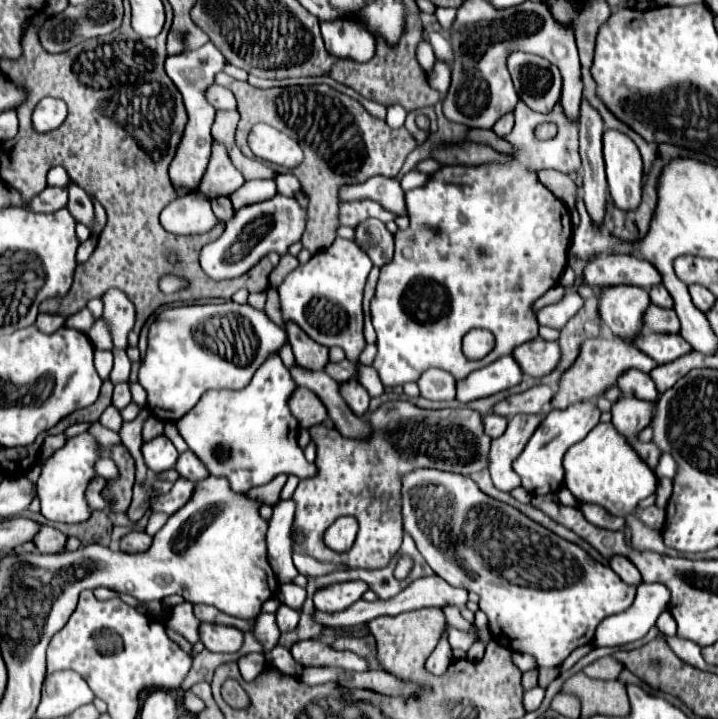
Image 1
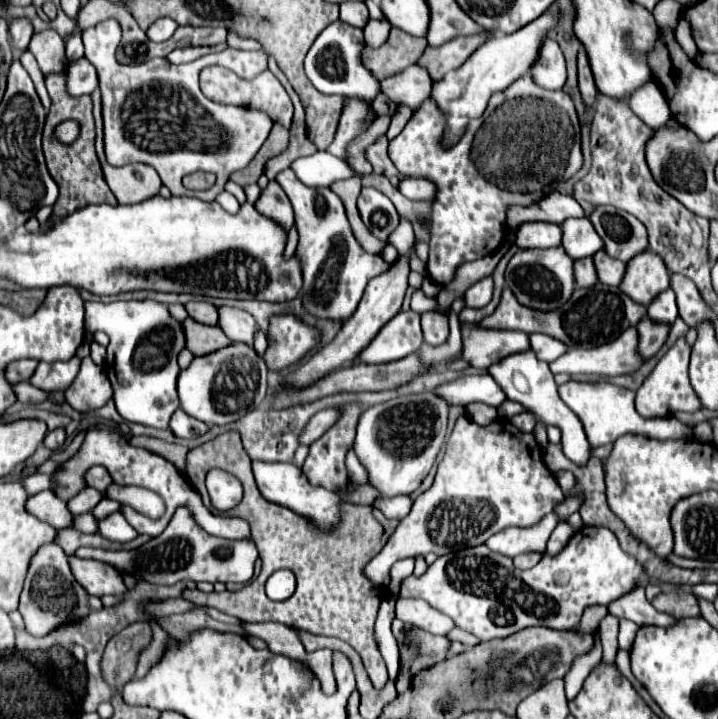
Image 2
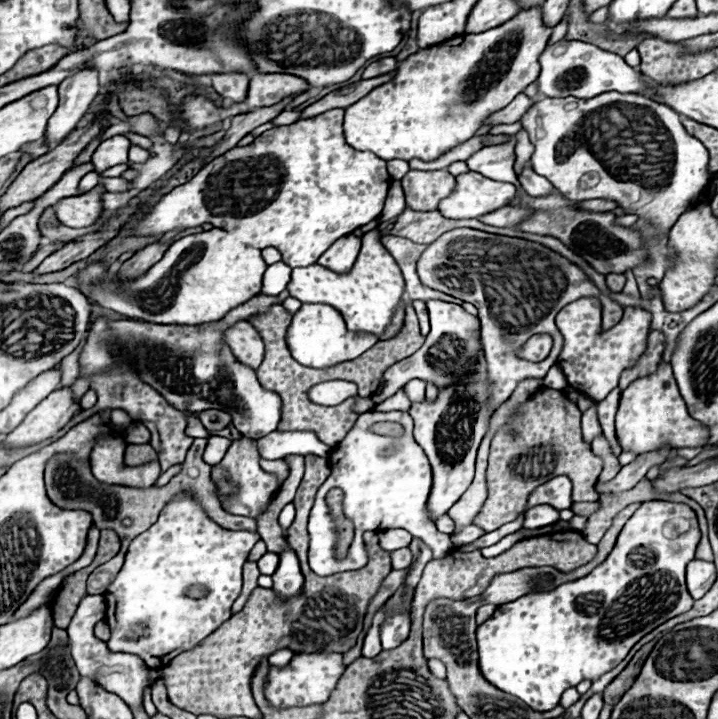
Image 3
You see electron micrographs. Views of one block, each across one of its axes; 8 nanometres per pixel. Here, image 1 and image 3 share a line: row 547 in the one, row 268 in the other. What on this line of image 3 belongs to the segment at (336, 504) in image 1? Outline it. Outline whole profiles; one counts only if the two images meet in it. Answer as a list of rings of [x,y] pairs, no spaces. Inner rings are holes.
[[[370,230],[362,236],[360,254],[348,274],[336,274],[324,266],[312,264],[308,268],[294,268],[288,282],[288,292],[302,304],[328,304],[336,308],[350,332],[366,332],[382,336],[386,326],[392,324],[392,316],[404,294],[404,278],[400,266],[390,252],[380,244],[380,232]]]

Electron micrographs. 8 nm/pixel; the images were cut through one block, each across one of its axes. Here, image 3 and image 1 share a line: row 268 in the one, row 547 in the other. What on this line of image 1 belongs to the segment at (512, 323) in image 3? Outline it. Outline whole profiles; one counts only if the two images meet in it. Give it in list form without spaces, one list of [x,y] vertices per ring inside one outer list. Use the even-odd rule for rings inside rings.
[[[428,468],[406,474],[402,514],[404,530],[414,538],[430,568],[448,584],[478,594],[478,606],[488,616],[492,638],[514,652],[532,654],[540,666],[560,666],[574,648],[592,644],[594,630],[604,618],[628,610],[634,602],[636,586],[624,584],[610,566],[596,562],[580,546],[556,536],[520,510],[490,498],[468,476]]]

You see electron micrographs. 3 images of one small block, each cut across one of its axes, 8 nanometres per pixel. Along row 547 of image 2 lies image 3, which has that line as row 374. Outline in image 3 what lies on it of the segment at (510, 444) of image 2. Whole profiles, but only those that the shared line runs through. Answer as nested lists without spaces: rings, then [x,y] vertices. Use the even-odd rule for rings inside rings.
[[[428,300],[426,304],[428,304],[428,312],[430,312],[432,330],[426,336],[424,346],[416,354],[412,354],[410,358],[392,364],[384,372],[378,392],[372,396],[374,404],[380,404],[386,398],[394,396],[406,382],[410,382],[414,378],[420,378],[424,382],[432,382],[432,384],[436,384],[436,388],[446,388],[446,386],[458,384],[464,376],[468,376],[472,372],[472,366],[476,364],[476,358],[482,350],[482,344],[478,338],[478,332],[480,332],[478,316],[468,314],[458,304],[450,304],[450,302],[442,302],[442,300]]]

